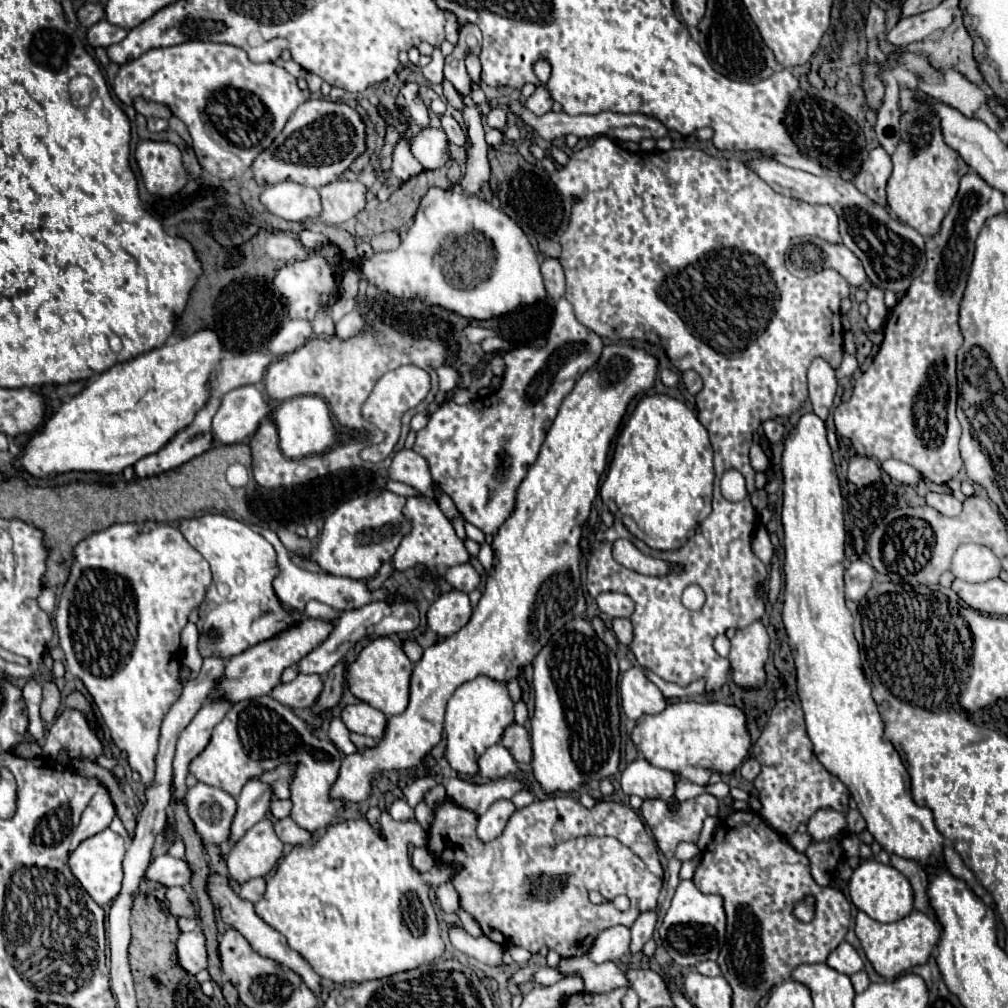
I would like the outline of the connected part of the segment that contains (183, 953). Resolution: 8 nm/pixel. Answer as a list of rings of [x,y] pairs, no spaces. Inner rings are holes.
[[[201,931],[181,933],[177,941],[177,957],[179,965],[189,975],[197,975],[201,969],[207,969],[207,951],[205,951],[203,933]]]

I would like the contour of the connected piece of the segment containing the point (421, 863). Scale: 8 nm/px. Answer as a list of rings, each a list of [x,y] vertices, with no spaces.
[[[422,846],[414,848],[413,853],[411,853],[411,863],[419,873],[423,873],[423,871],[429,871],[433,867],[435,859],[429,853],[427,846]]]

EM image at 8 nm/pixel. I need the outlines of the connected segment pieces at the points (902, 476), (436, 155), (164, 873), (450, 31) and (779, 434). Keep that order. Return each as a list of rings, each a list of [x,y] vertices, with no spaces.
[[[889,459],[889,461],[881,463],[881,469],[883,469],[889,477],[893,477],[893,479],[897,479],[897,481],[901,481],[901,483],[909,483],[909,485],[917,485],[917,483],[919,483],[919,473],[917,473],[911,465],[907,465],[907,463]]]
[[[423,129],[411,143],[415,159],[425,169],[439,169],[449,161],[449,143],[443,129]]]
[[[161,855],[153,859],[145,871],[145,881],[159,883],[165,887],[175,887],[175,885],[187,887],[189,877],[191,877],[191,871],[187,863],[181,859],[173,859],[169,855]]]
[[[453,13],[445,15],[447,23],[445,23],[445,39],[453,45],[457,45],[457,17]]]
[[[765,421],[763,423],[763,431],[765,431],[765,437],[771,441],[771,443],[777,443],[783,439],[783,425],[775,423],[775,421]]]

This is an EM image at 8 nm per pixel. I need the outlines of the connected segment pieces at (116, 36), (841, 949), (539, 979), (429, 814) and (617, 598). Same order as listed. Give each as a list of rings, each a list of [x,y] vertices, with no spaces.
[[[101,19],[99,23],[95,23],[93,27],[87,29],[87,43],[91,47],[109,47],[113,43],[119,43],[125,35],[127,35],[125,29],[115,27],[109,21]]]
[[[843,941],[829,957],[827,957],[827,965],[845,973],[845,975],[853,975],[857,971],[863,969],[863,961],[861,957],[857,955],[857,951],[847,943]]]
[[[541,967],[541,969],[535,973],[535,977],[533,977],[533,981],[539,983],[539,985],[543,985],[543,987],[549,987],[549,985],[557,983],[559,979],[563,979],[563,975],[557,973],[557,971],[551,969],[551,967]]]
[[[421,799],[415,807],[415,819],[421,823],[423,829],[429,829],[431,821],[433,821],[433,811],[429,809],[429,805],[425,805],[425,799]]]
[[[601,593],[597,599],[601,613],[609,617],[631,617],[635,603],[623,593]]]

